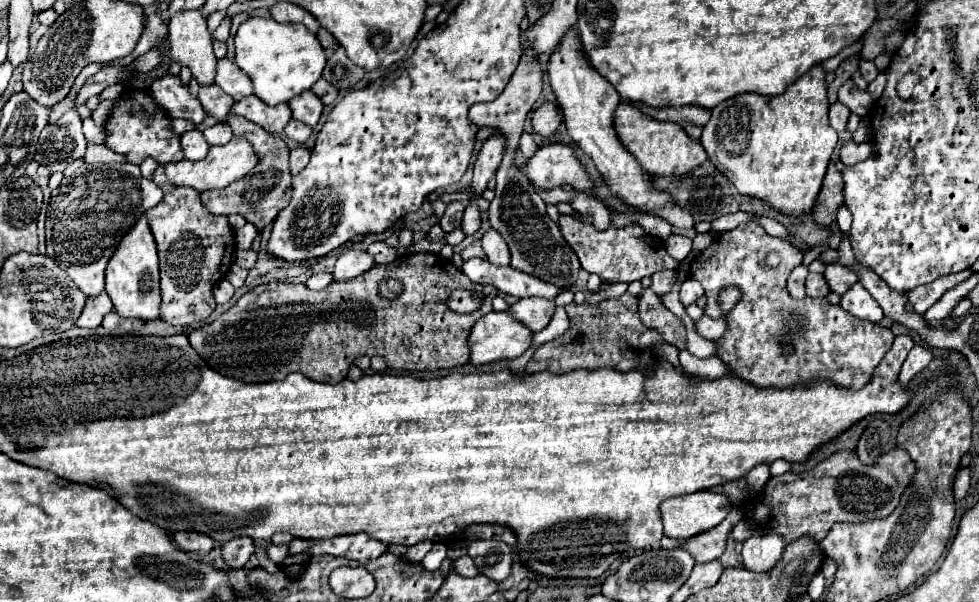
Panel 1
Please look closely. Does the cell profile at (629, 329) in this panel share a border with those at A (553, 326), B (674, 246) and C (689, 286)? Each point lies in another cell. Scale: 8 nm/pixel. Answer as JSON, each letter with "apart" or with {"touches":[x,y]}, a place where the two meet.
{"A":{"touches":[563,332]},"B":"apart","C":"apart"}

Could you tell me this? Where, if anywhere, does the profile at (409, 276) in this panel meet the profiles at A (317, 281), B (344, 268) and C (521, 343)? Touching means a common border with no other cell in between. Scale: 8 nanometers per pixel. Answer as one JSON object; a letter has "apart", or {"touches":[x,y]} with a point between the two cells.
{"A":{"touches":[318,289]},"B":{"touches":[355,276]},"C":{"touches":[468,333]}}

